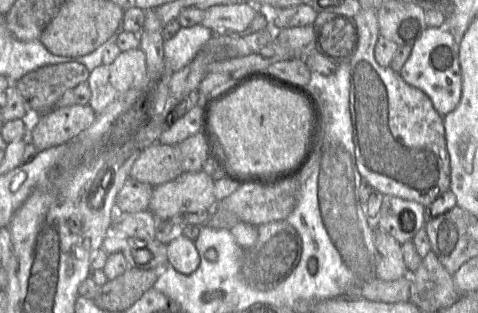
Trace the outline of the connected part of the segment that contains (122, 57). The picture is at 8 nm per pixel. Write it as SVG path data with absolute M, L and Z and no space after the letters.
M140 48L121 51L111 64L91 71L87 83L91 90L88 105L100 114L129 90L148 83L146 56Z

